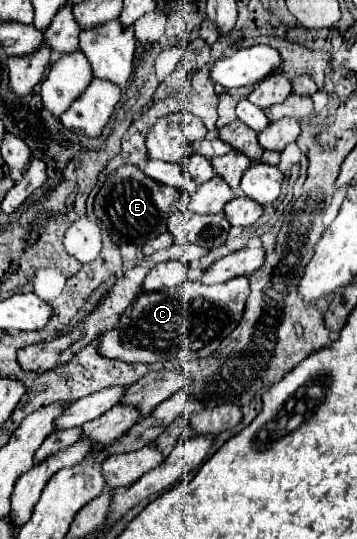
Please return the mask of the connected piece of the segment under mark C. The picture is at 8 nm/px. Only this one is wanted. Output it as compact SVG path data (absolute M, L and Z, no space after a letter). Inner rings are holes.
M238 276L222 284L204 286L198 282L186 280L182 286L174 286L160 292L142 292L136 296L136 300L124 310L118 324L100 334L96 338L98 342L98 354L110 360L122 360L122 362L166 362L166 360L198 360L210 356L220 342L238 326L240 314L244 312L244 302L248 298L248 278Z

